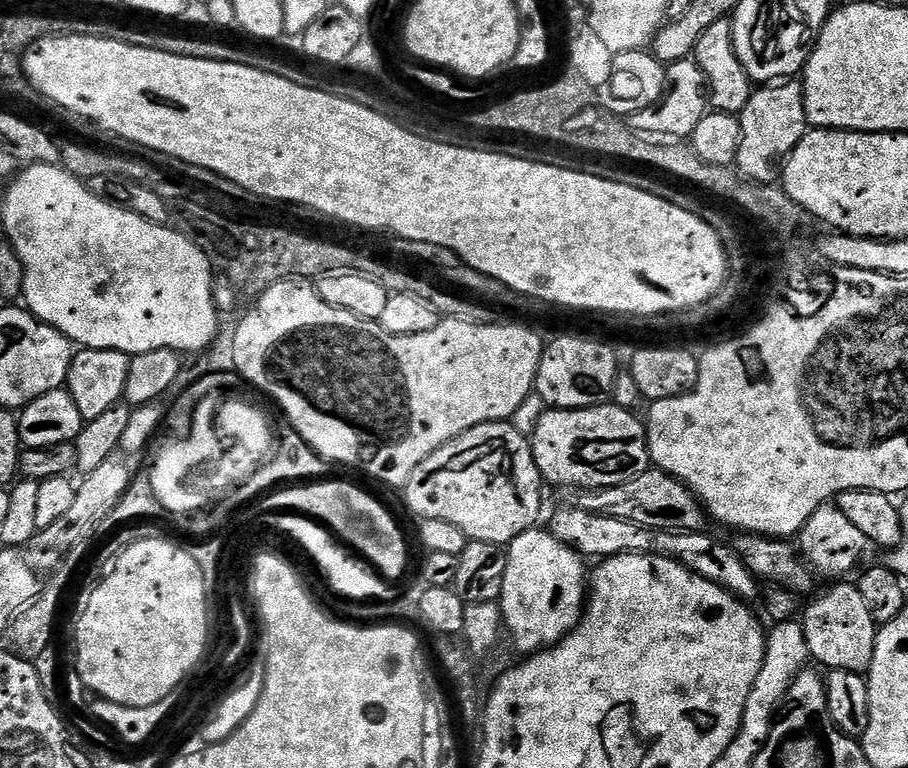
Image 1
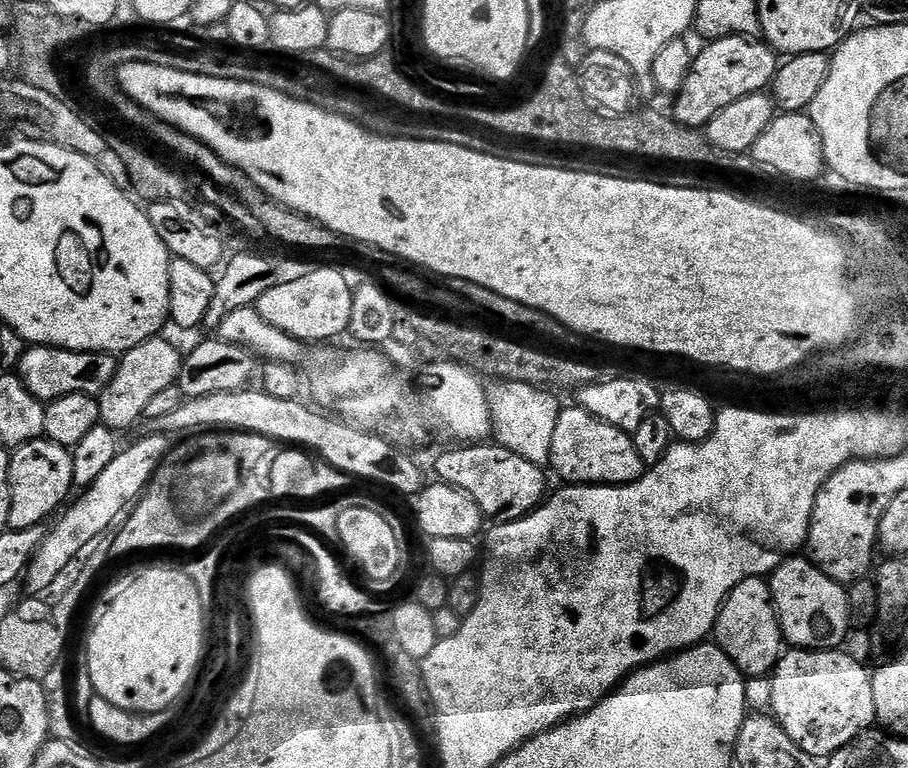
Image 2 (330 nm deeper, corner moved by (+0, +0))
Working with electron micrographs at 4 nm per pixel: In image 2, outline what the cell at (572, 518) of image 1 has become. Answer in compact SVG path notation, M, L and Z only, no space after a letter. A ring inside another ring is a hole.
M763 575L747 576L728 592L716 616L714 642L738 666L745 677L771 673L782 655L782 633L772 605L772 589Z

